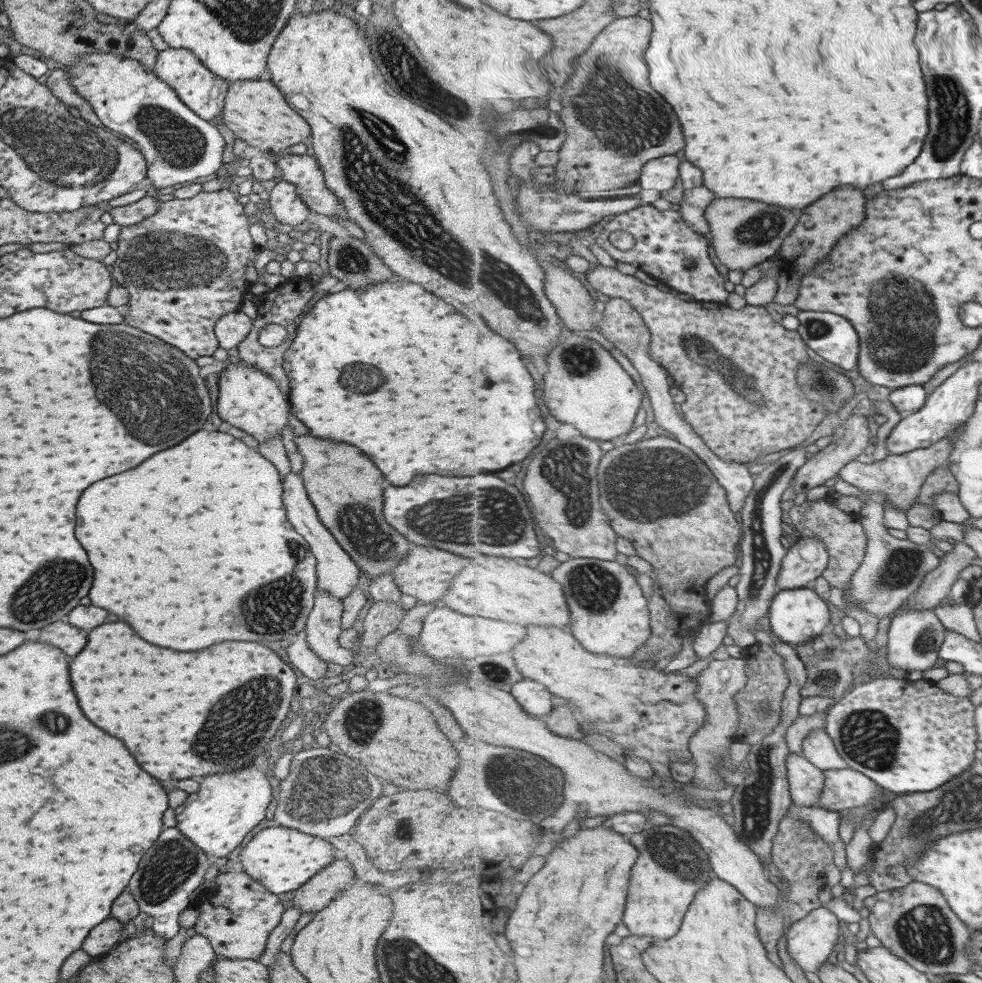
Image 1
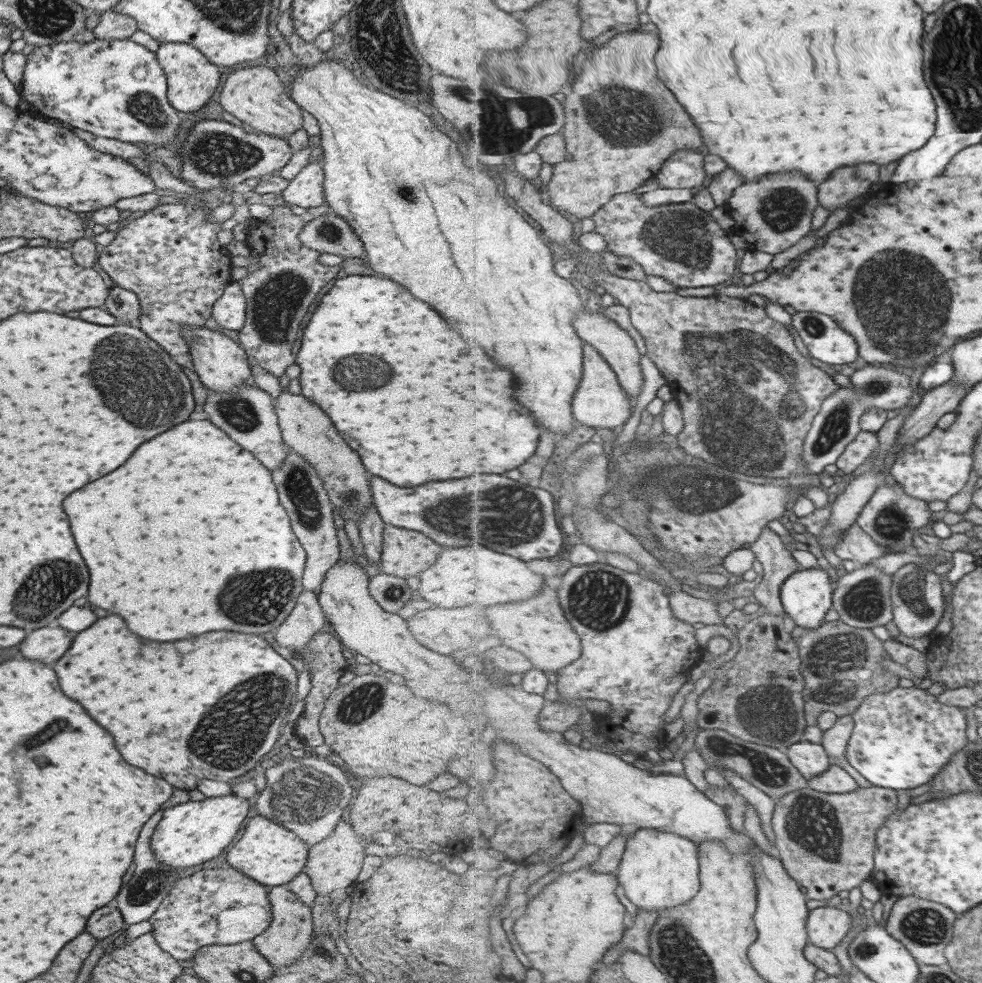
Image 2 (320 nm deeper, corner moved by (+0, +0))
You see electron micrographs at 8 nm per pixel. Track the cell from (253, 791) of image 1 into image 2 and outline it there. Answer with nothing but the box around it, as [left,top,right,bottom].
[151,793,247,871]

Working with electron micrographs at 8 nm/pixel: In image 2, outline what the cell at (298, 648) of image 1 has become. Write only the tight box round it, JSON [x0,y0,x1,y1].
[275,590,326,656]

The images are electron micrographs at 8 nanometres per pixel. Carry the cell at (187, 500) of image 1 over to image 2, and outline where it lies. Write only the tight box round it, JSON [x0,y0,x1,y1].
[63,420,306,642]

